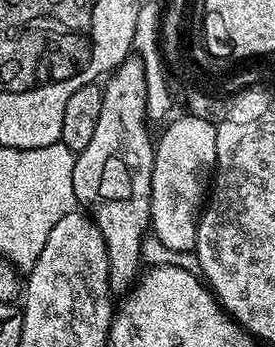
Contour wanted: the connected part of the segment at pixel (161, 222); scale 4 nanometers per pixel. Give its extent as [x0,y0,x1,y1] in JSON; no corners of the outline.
[150,118,216,252]

